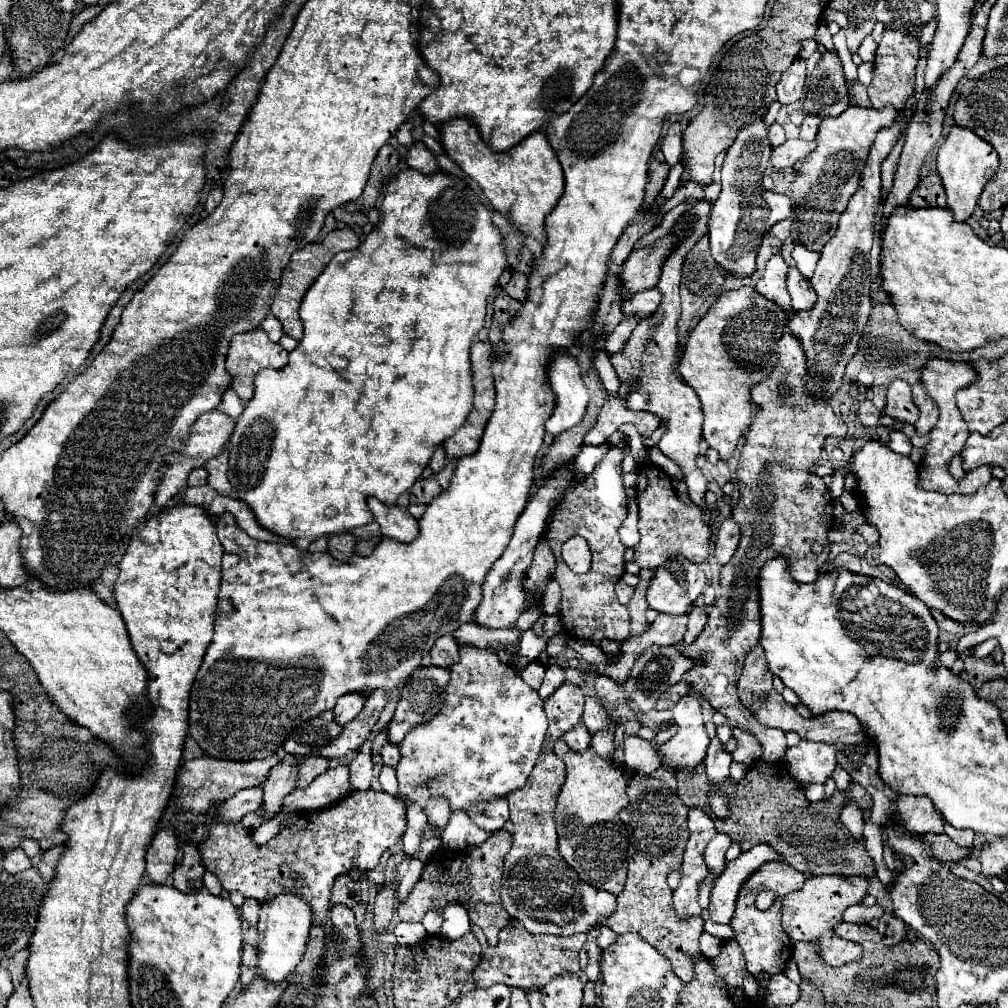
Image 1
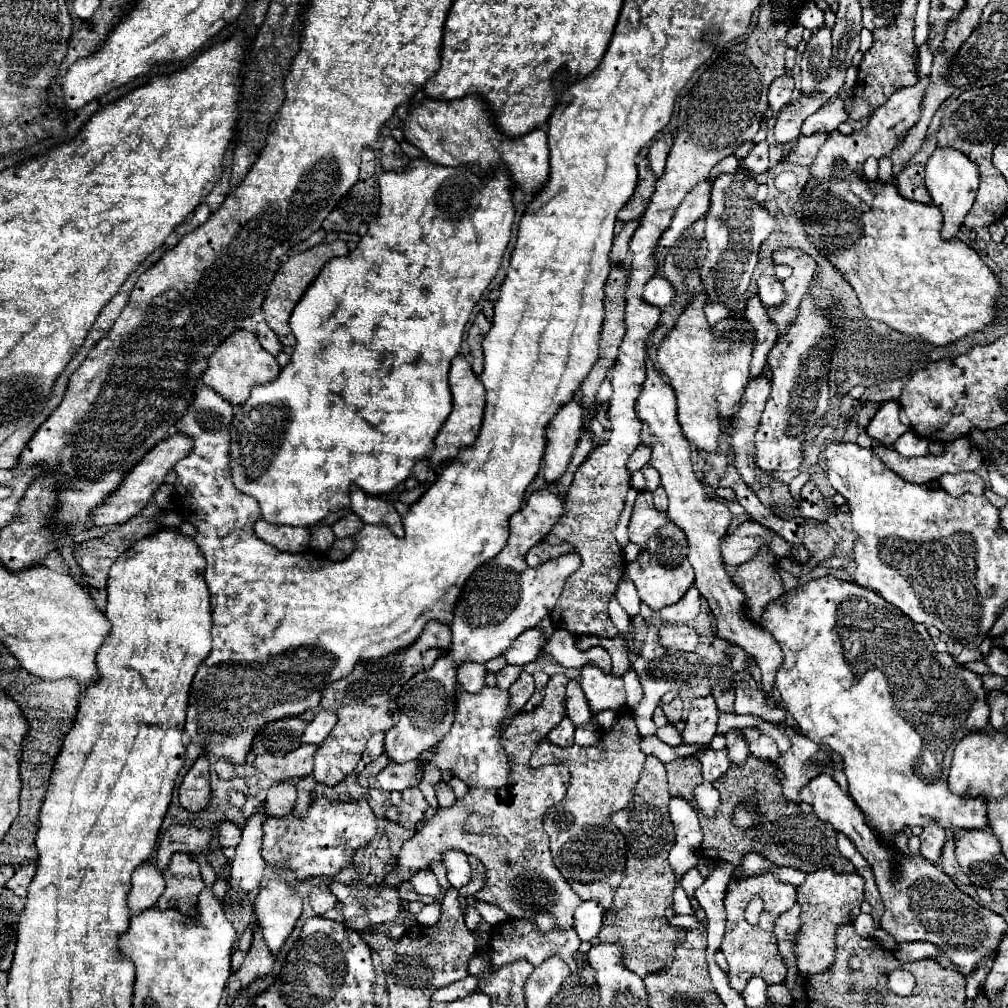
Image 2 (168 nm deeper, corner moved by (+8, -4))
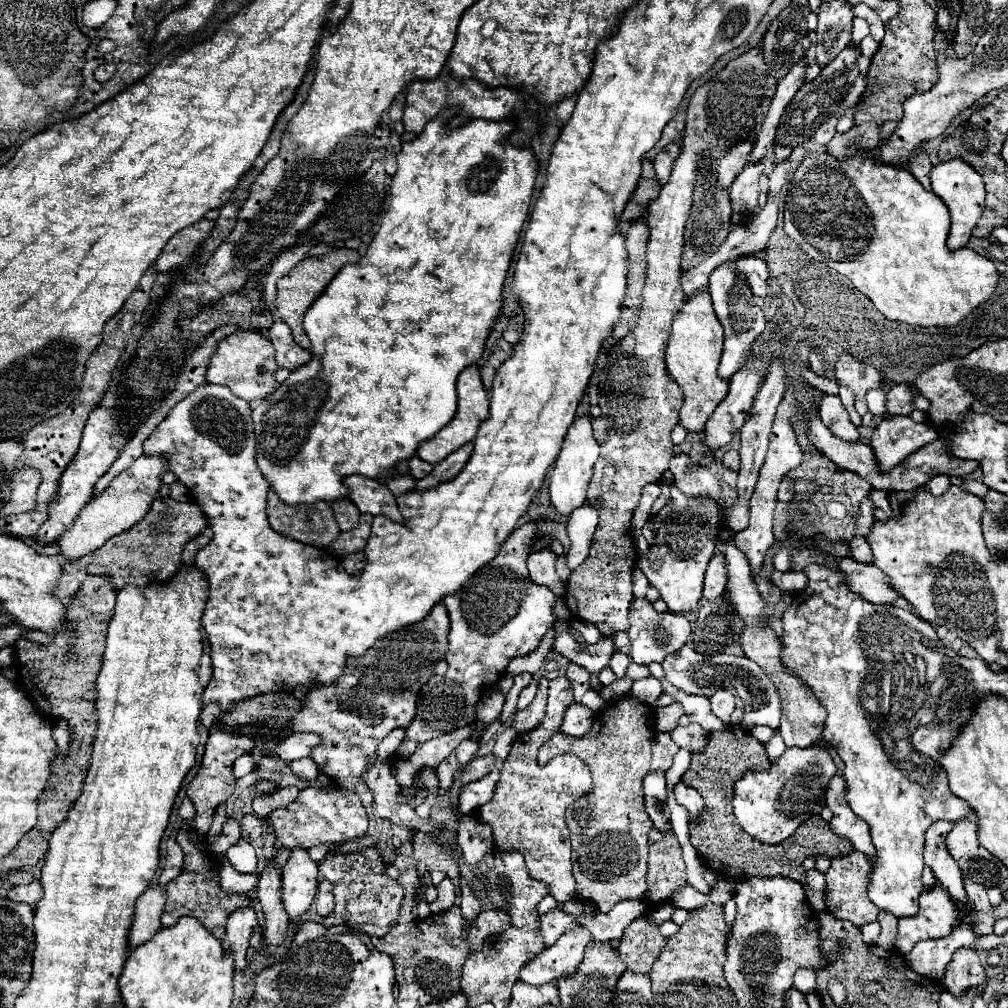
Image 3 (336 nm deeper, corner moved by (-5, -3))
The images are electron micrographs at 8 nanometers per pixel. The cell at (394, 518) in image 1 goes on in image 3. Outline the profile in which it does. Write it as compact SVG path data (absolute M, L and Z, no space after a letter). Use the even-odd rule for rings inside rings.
M350 475L344 479L344 483L350 489L348 499L352 503L356 503L356 507L362 513L384 515L384 517L392 519L394 523L404 523L404 517L398 509L398 503L384 481L370 479L364 475Z

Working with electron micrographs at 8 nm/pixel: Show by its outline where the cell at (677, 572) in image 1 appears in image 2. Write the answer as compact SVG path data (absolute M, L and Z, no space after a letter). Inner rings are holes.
M669 522L665 528L659 528L651 538L645 550L639 552L637 560L627 564L627 578L633 580L637 586L641 602L645 602L651 610L661 610L665 606L675 604L683 598L683 594L693 584L693 568L687 560L689 544L685 542L685 534L681 528L677 528L673 522Z

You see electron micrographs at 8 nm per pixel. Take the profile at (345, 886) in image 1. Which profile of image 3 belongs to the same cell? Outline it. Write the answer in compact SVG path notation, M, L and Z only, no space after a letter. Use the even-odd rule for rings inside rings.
M322 879L318 885L318 895L316 895L316 911L320 915L330 915L334 911L334 893L332 893L332 883Z

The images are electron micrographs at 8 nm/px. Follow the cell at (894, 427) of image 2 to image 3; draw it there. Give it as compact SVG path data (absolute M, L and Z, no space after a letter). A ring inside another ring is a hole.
M894 415L882 419L872 433L872 449L882 469L892 469L906 455L918 451L926 443L938 439L938 433L928 425L916 425L910 417Z

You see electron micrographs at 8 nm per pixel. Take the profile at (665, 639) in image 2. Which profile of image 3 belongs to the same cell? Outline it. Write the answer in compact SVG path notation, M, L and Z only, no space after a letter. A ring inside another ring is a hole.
M634 599L630 605L630 629L628 629L630 641L632 641L632 659L640 665L648 665L652 661L662 663L668 653L678 651L690 641L692 625L681 613L656 613L654 607L644 599Z

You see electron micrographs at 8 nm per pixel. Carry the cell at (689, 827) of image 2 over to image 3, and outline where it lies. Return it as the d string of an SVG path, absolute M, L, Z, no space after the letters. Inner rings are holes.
M680 781L680 783L676 785L676 789L674 789L674 795L676 795L676 801L678 801L682 807L688 809L690 821L702 817L702 813L704 813L704 799L702 799L702 795L700 795L696 789L692 789L692 787L688 787L688 785L684 785L684 783Z

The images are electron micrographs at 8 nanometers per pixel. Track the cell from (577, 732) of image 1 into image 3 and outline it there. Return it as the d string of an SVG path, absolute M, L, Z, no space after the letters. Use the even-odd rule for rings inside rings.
M572 703L564 715L560 731L570 737L584 737L590 731L592 723L594 723L594 713L584 705Z

